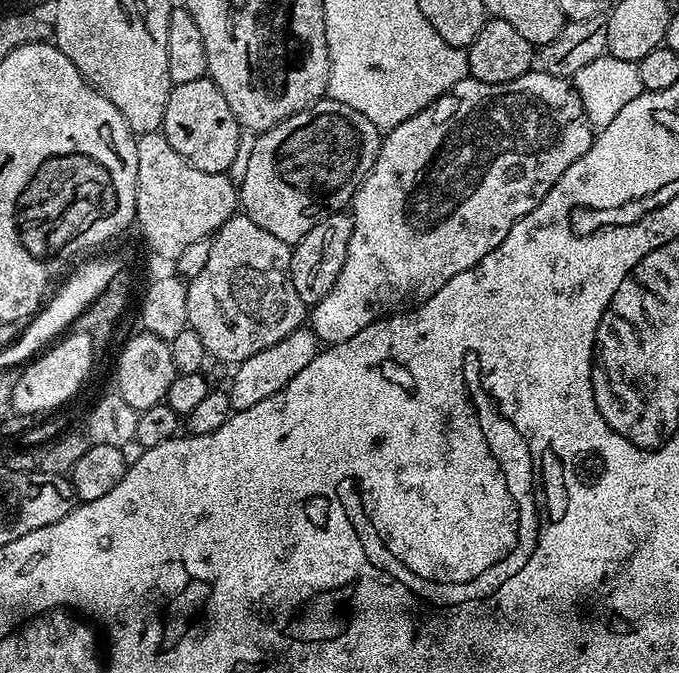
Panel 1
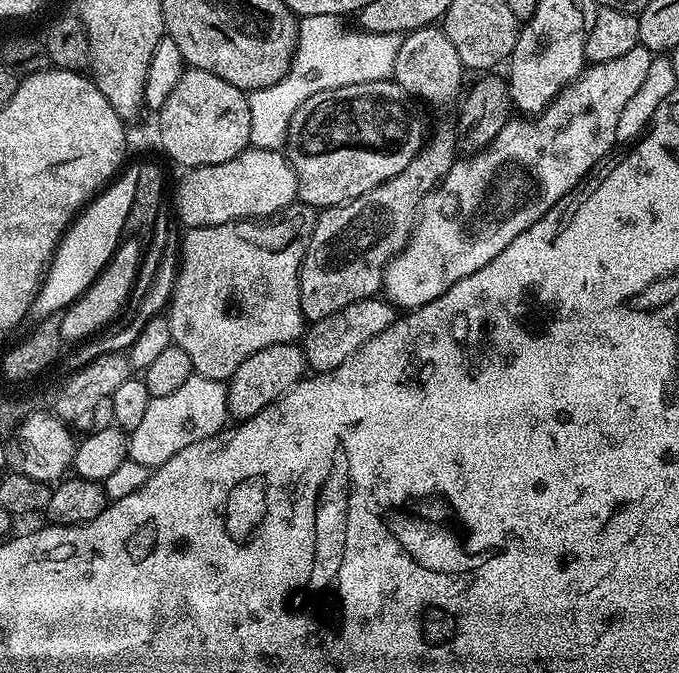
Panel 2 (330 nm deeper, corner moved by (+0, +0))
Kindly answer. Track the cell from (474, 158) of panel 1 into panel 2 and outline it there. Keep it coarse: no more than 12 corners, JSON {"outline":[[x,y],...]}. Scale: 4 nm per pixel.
{"outline":[[653,55],[588,64],[457,159],[384,267],[434,302],[612,147]]}

